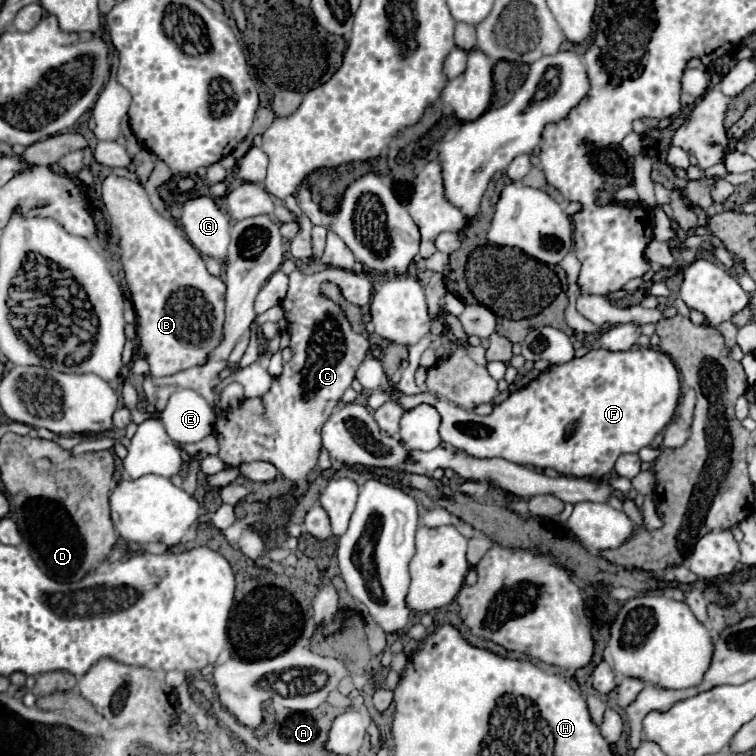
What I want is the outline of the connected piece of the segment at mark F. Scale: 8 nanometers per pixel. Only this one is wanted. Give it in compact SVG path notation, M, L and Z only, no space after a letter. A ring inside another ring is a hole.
M592 348L580 358L572 358L566 364L548 366L534 378L528 386L512 392L502 404L486 416L468 412L448 400L438 400L432 392L404 396L394 394L402 408L412 408L420 400L436 404L442 424L440 436L452 448L474 456L474 458L506 458L516 464L532 464L534 468L554 468L564 476L576 478L602 478L612 472L614 462L620 454L638 452L640 448L652 444L656 434L660 434L674 416L680 398L680 374L668 354L654 348L630 348L624 352L610 352L604 348Z

